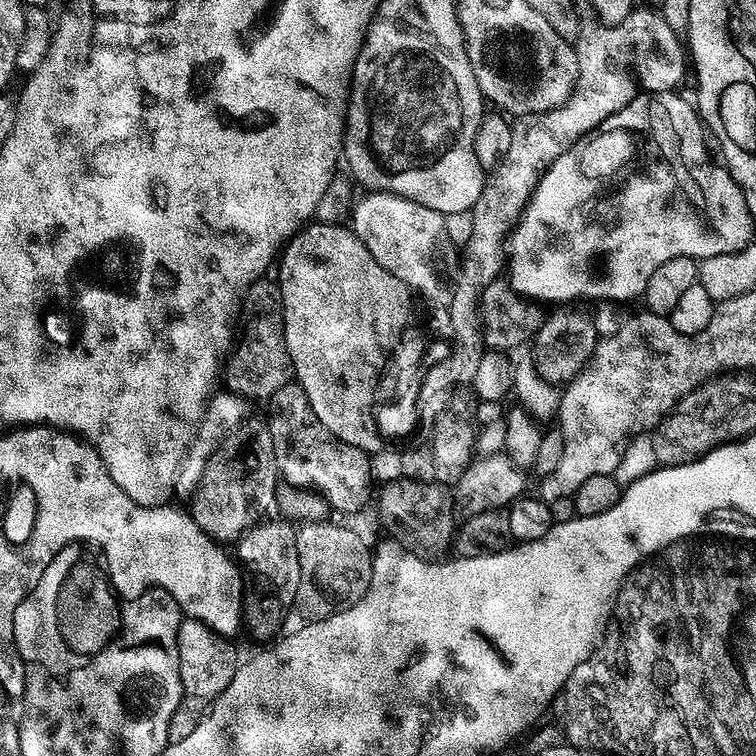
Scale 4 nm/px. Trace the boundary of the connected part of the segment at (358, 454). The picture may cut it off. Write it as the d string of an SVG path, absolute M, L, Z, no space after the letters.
M295 382L282 386L282 390L274 390L266 407L266 423L279 475L292 483L289 485L315 490L340 512L358 511L367 502L368 487L372 484L369 453L334 438L330 430L318 422L306 394Z

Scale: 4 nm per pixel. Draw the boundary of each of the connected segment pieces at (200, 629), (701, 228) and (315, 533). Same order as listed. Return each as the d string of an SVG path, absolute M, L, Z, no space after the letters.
M181 619L178 626L178 662L180 663L180 681L182 694L180 704L174 710L168 727L168 743L182 742L184 738L198 726L201 716L212 707L217 698L230 686L230 678L234 678L238 667L236 648L233 641L226 636L220 636L210 626L200 620Z
M641 91L625 108L618 110L618 114L606 118L606 122L602 122L596 131L590 132L578 142L574 142L574 146L570 146L570 150L566 150L566 154L559 156L546 169L544 176L538 182L536 191L528 199L523 216L520 217L520 221L516 223L506 241L506 272L508 268L509 280L507 283L512 291L521 297L533 296L531 299L536 302L544 302L542 300L576 302L581 299L579 296L589 296L594 300L593 302L625 302L624 300L632 300L635 296L636 299L643 297L650 274L654 274L654 270L670 258L679 256L703 258L718 254L734 254L741 252L747 244L753 243L752 224L754 224L754 218L748 213L742 190L737 187L727 167L721 166L719 163L717 163L718 165L711 164L708 160L700 160L700 156L707 154L708 148L700 138L699 128L702 128L702 121L697 109L683 101L675 91Z
M326 520L306 522L297 529L296 545L298 546L298 586L294 608L304 615L305 621L325 620L335 612L344 612L347 608L359 604L362 594L366 594L370 586L372 552L364 545L363 538L356 531L338 524L328 524Z

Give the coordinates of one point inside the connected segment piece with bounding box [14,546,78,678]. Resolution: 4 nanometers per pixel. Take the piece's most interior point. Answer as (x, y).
(37, 639)

